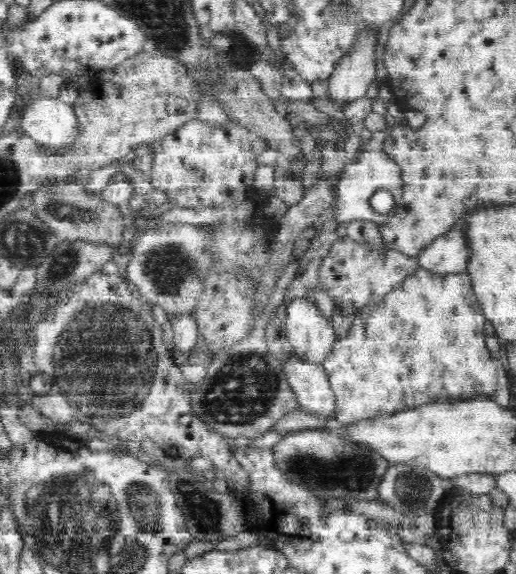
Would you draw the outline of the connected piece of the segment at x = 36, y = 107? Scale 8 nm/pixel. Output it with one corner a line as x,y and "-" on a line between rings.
41,96
22,109
19,129
33,139
33,142
44,149
47,154
64,156
74,150
76,139
80,136
81,126
75,109
70,104
64,103
59,98

